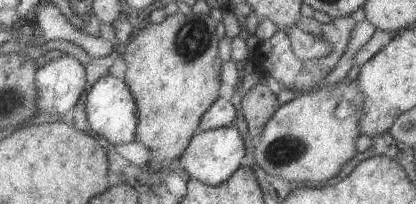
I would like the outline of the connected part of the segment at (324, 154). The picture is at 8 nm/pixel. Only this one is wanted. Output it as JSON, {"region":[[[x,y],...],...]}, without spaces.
{"region":[[[342,79],[336,84],[328,84],[318,89],[310,89],[298,94],[288,104],[281,105],[265,126],[264,134],[255,148],[255,157],[259,165],[273,177],[283,178],[291,184],[307,185],[327,181],[338,173],[344,173],[342,166],[356,152],[356,138],[359,134],[359,119],[363,110],[365,96],[356,79]]]}

